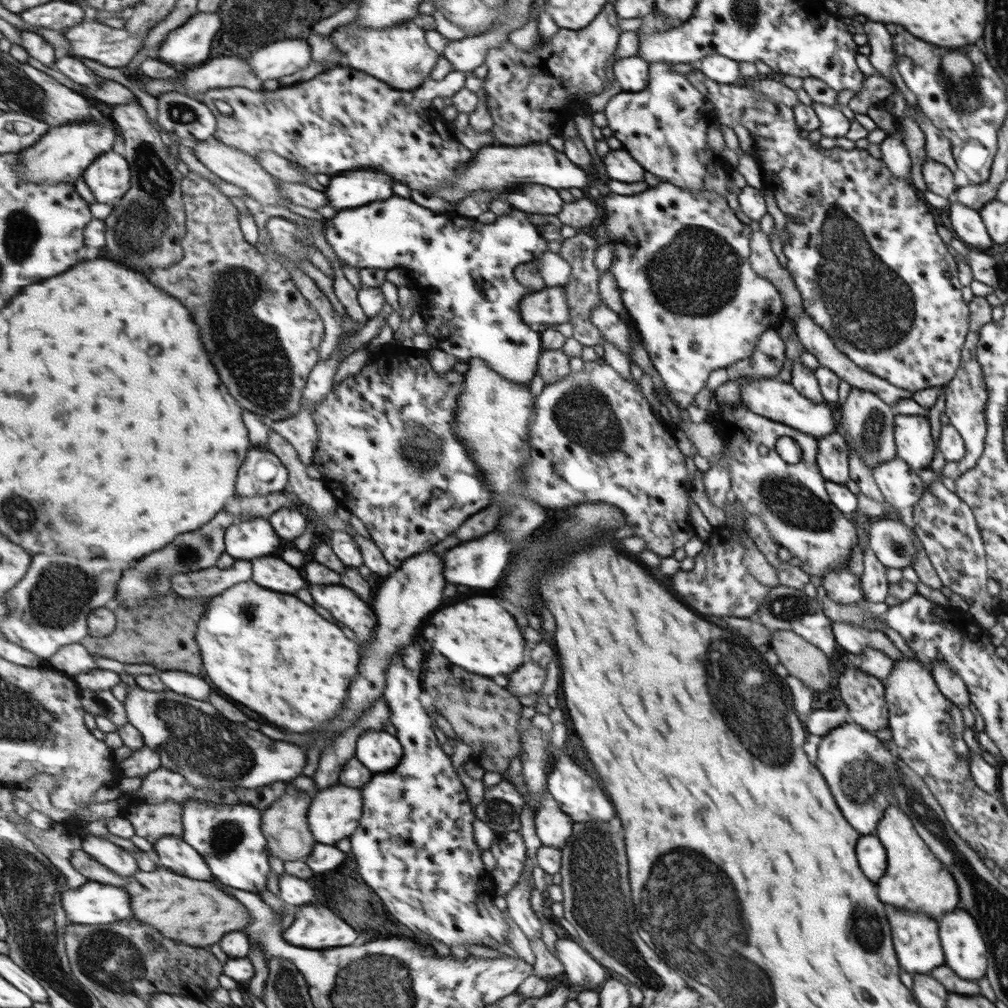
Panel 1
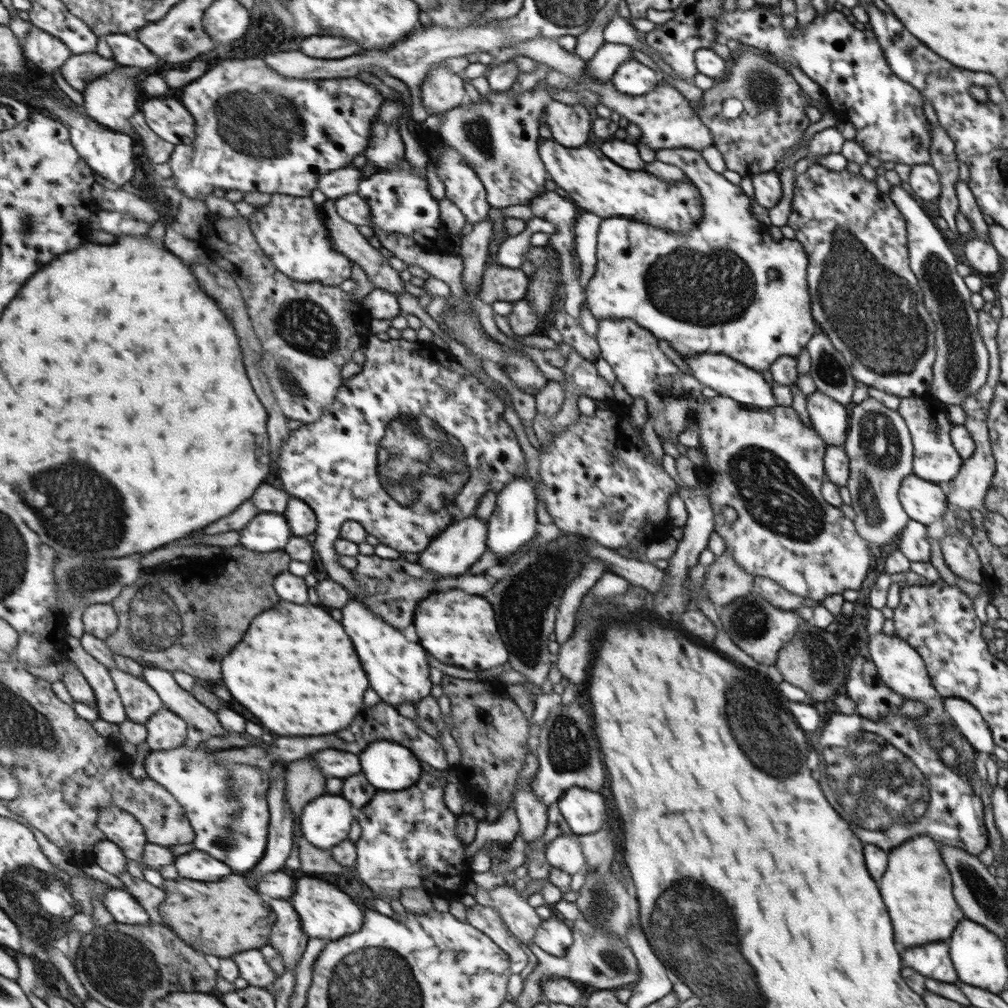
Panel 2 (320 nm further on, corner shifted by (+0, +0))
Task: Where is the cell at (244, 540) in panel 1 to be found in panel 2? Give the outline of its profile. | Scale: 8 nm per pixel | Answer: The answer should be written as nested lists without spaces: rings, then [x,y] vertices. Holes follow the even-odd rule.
[[[259,513],[241,531],[241,544],[254,553],[284,550],[294,536],[284,513]]]

